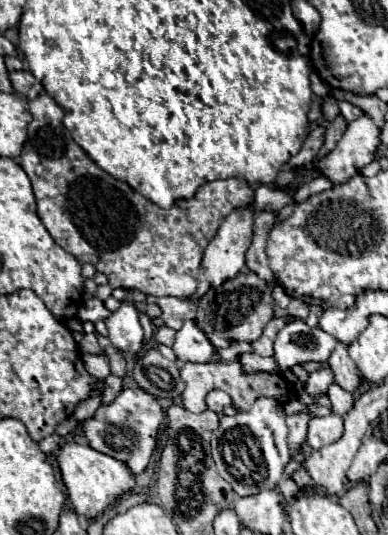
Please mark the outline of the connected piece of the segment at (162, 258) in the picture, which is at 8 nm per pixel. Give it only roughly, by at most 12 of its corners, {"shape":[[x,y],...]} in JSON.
{"shape":[[46,92],[18,158],[56,244],[114,288],[192,298],[254,200],[206,182],[164,210],[114,180]]}

